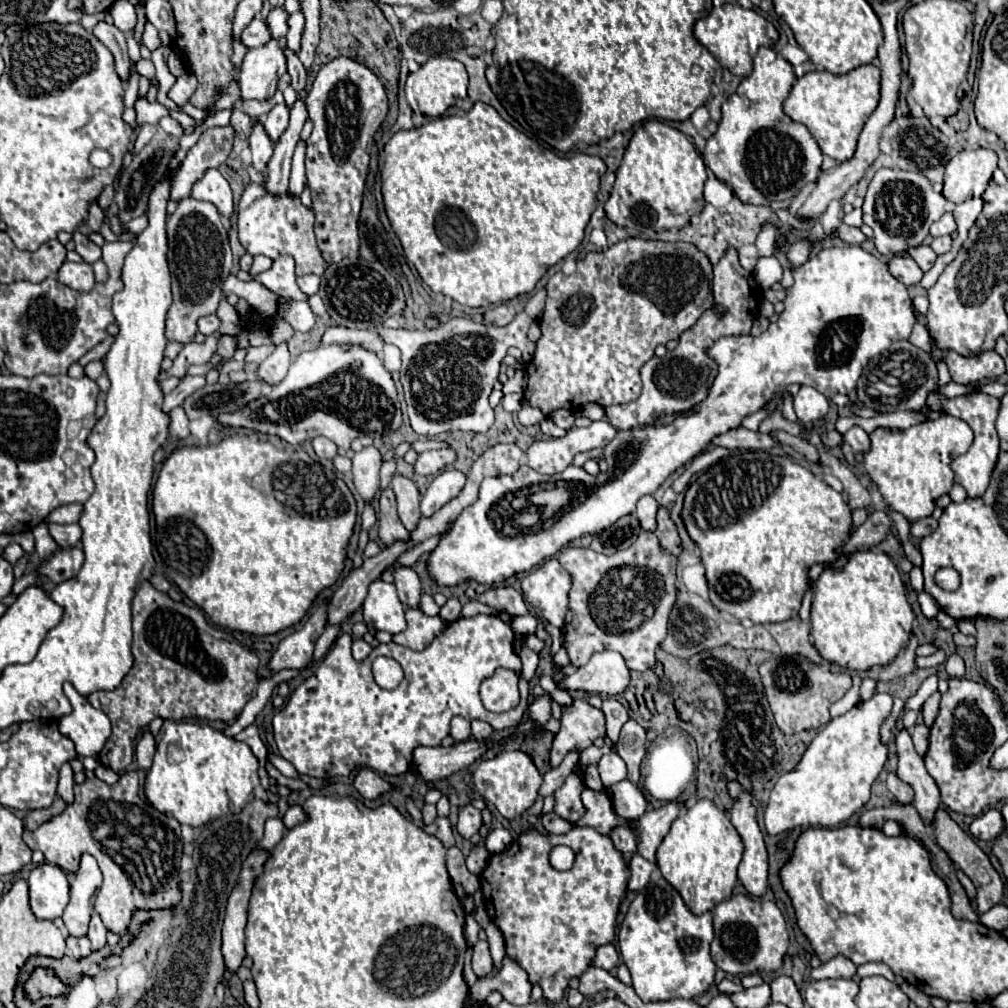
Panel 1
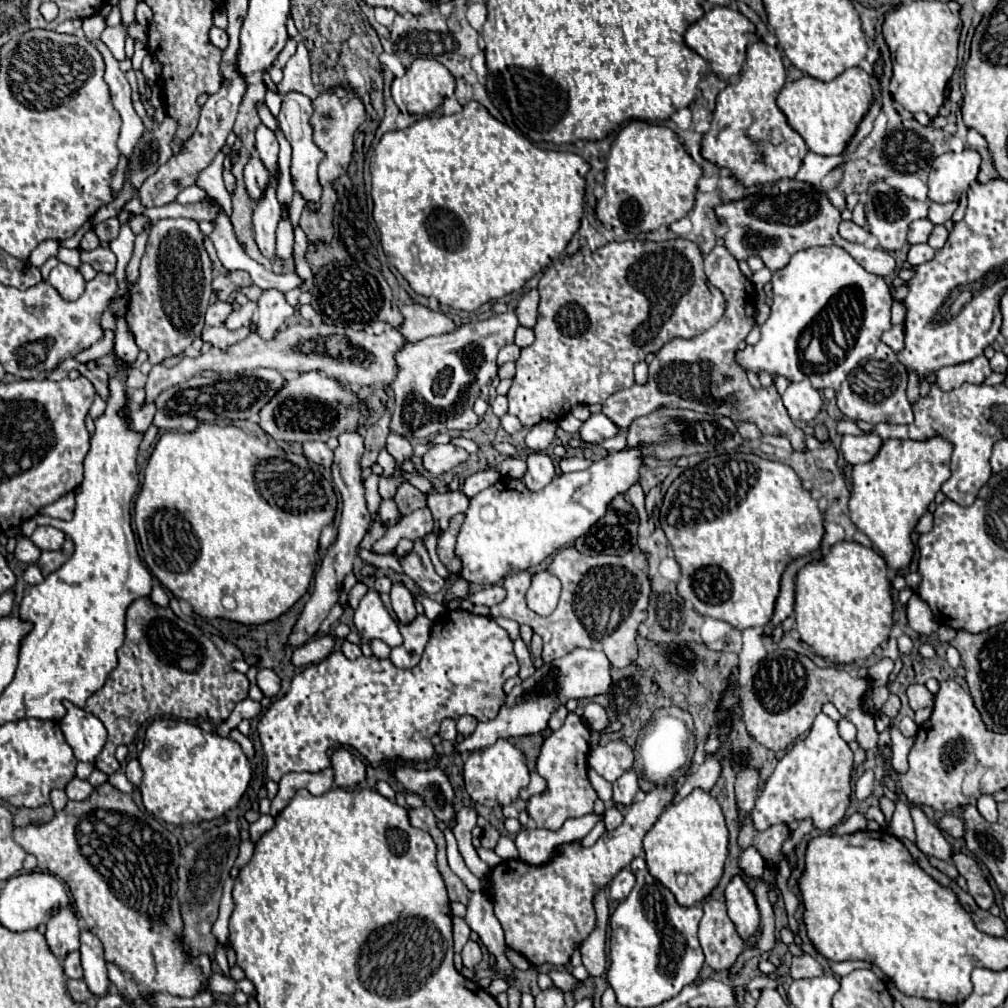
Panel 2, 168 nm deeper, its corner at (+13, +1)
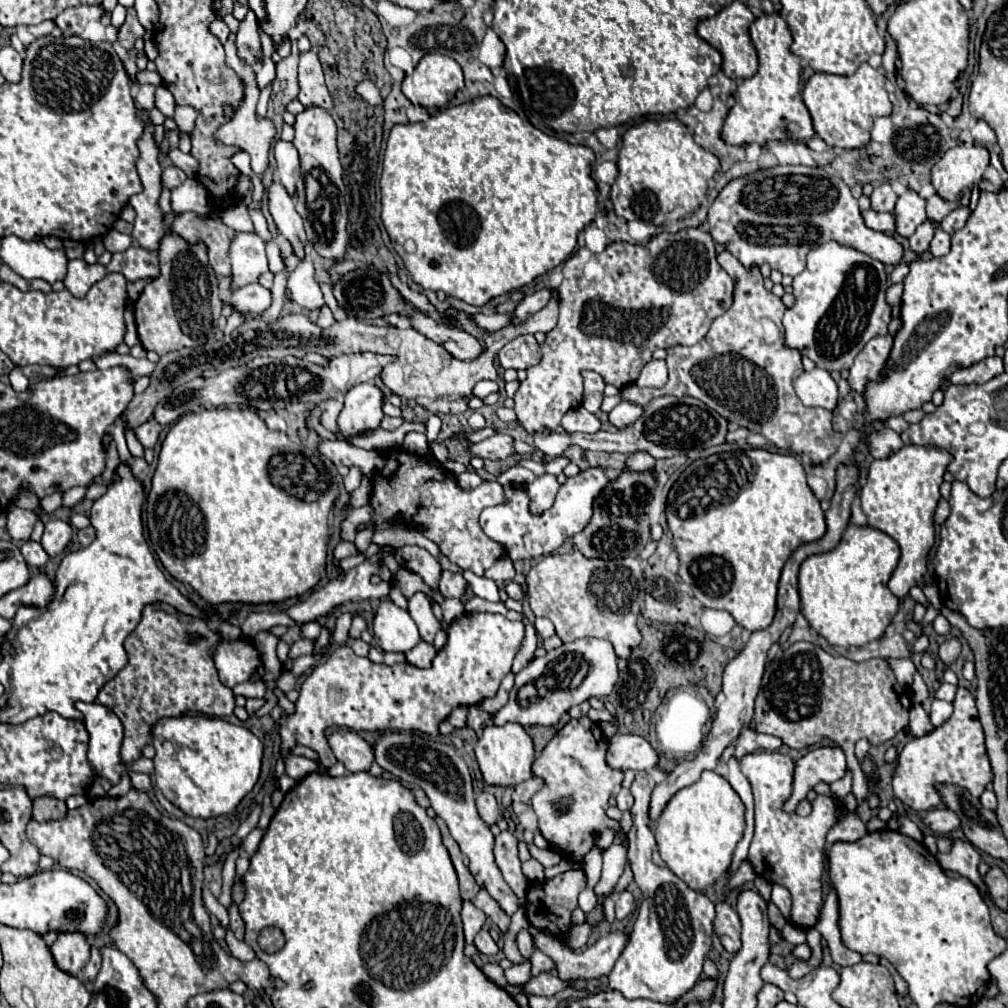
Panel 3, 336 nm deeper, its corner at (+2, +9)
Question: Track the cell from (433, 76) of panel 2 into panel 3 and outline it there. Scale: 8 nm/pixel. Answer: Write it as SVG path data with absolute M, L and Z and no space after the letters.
M429 53L425 55L412 74L405 77L402 83L402 92L410 100L413 109L407 110L409 123L423 122L429 119L429 109L443 107L449 99L455 97L455 93L463 89L463 71L459 63L451 57Z

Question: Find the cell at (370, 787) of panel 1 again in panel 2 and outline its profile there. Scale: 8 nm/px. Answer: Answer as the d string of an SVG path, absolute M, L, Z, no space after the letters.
M338 747L332 757L332 771L334 771L334 783L338 787L354 787L364 781L366 777L366 765L360 755L352 753L350 749Z

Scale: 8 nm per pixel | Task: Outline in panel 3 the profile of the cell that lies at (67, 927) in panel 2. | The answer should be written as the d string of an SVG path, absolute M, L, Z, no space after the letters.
M79 931L57 935L57 941L51 945L51 953L59 969L79 975L89 961L89 943Z

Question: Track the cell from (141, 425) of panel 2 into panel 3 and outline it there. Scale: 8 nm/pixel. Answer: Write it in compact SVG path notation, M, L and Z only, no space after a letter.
M151 417L151 419L147 419L141 427L135 429L135 435L137 435L137 439L143 443L143 447L155 447L161 429L163 429L163 427Z

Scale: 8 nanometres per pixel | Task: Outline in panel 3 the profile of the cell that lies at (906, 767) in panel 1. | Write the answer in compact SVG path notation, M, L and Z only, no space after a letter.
M953 839L953 845L951 845L951 851L947 855L937 855L937 861L943 869L949 869L949 871L957 871L961 873L963 877L967 877L971 883L977 885L979 891L985 891L985 883L983 879L979 877L977 873L977 865L979 865L979 851L969 843L969 841L963 841L963 839Z

